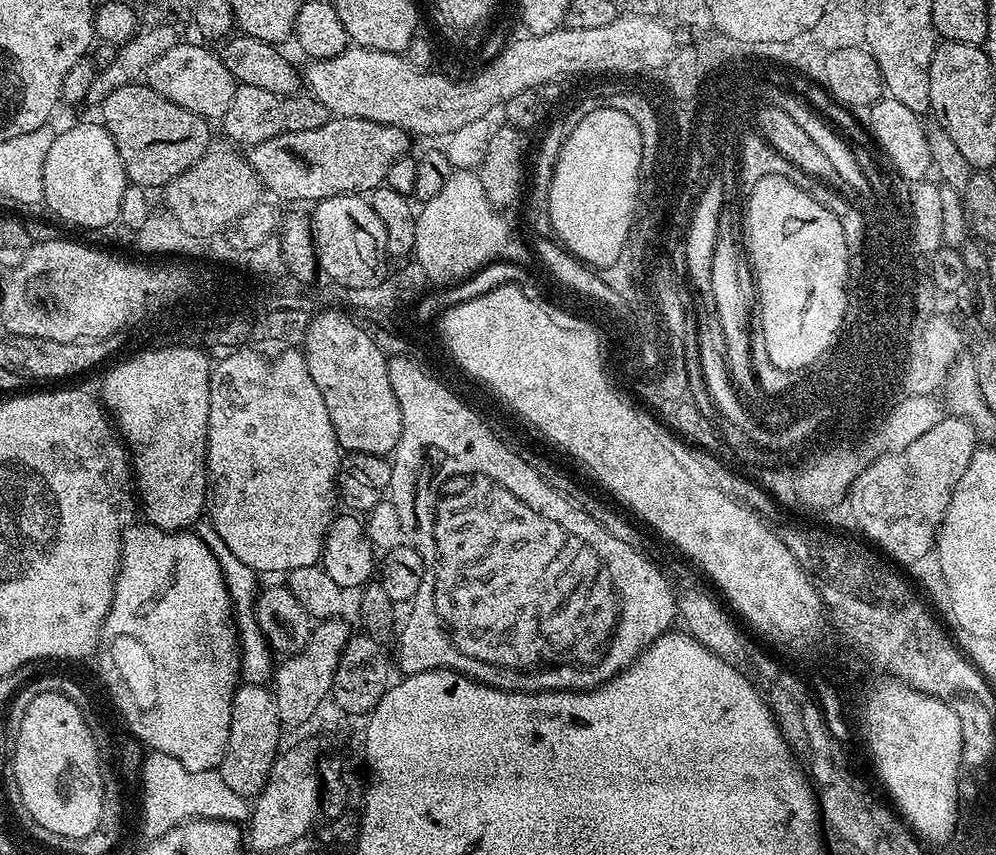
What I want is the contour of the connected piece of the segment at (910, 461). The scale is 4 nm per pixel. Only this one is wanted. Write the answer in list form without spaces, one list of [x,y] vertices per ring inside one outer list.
[[[949,415],[938,422],[935,431],[917,440],[899,456],[880,461],[869,475],[856,483],[856,516],[860,516],[864,528],[893,556],[914,556],[900,558],[905,561],[924,556],[936,521],[949,505],[955,486],[970,466],[971,456],[978,447],[976,436],[978,432],[972,427],[971,420]]]

